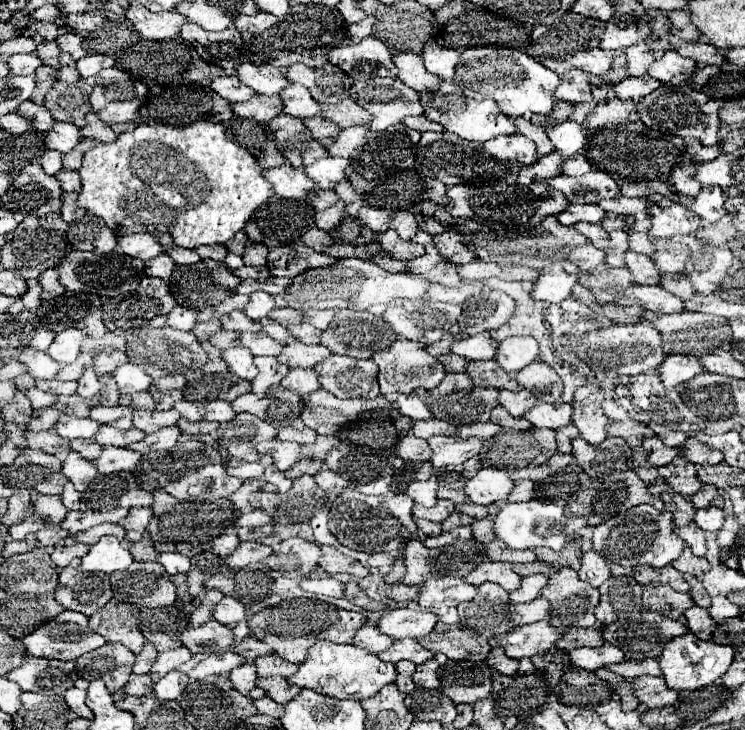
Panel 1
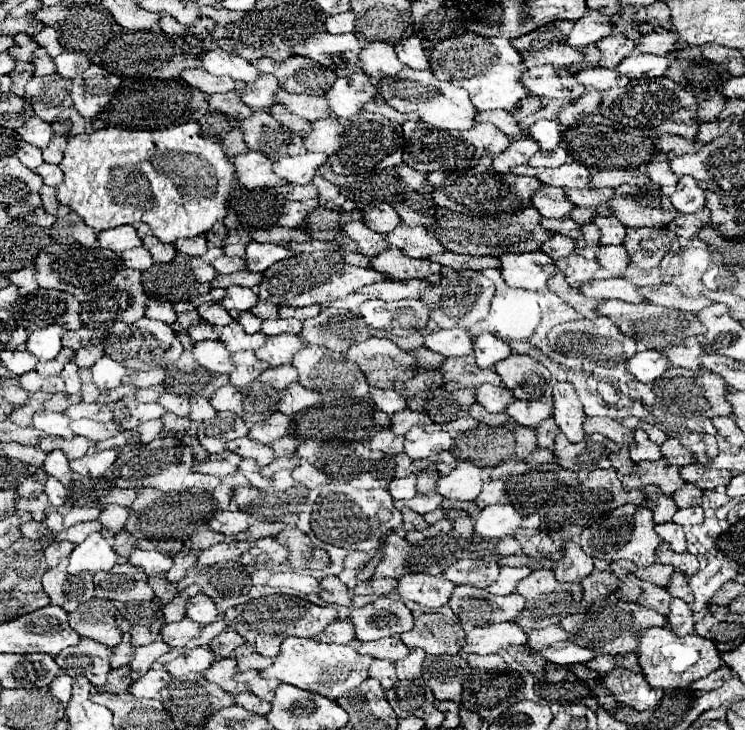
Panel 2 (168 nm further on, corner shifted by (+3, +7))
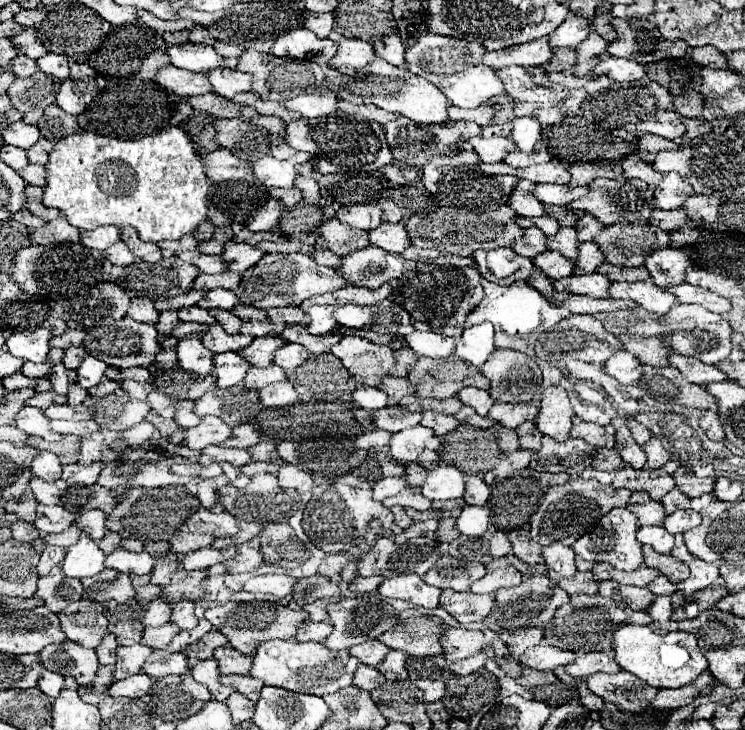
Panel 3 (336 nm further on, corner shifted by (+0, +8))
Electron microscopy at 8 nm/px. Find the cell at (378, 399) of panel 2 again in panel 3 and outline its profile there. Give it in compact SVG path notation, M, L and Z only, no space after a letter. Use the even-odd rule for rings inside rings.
M358 384L358 388L352 394L352 400L366 410L382 410L388 406L388 394L380 388L372 388L372 386L362 386Z

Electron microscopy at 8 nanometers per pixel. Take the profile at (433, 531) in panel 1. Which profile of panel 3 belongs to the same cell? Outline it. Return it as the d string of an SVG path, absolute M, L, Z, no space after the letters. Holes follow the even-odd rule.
M394 506L392 512L394 512L394 522L396 522L400 528L408 528L408 526L414 522L414 520L406 514L406 510L404 510L402 506Z

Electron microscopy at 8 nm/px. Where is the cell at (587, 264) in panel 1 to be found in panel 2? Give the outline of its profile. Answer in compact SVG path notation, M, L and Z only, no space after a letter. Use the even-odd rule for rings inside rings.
M551 235L541 247L539 251L547 253L551 259L559 259L559 257L567 257L567 255L573 255L575 251L575 241L569 239L569 237L561 237L561 235Z

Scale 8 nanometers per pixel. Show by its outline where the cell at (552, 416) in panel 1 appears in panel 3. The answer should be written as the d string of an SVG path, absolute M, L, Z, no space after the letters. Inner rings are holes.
M494 404L490 408L488 416L506 428L518 428L522 422L534 420L538 416L538 406L532 406L532 404Z

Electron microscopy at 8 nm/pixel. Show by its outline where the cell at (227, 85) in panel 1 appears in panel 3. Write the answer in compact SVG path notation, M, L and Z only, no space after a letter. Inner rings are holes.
M164 66L156 78L160 86L166 90L174 92L176 96L198 96L198 94L208 94L212 92L210 80L206 74L196 74L184 68L174 68L174 66Z

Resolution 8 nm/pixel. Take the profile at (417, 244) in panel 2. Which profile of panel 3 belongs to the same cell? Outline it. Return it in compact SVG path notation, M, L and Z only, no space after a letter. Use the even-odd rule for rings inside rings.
M384 222L382 226L370 230L368 234L370 234L370 242L374 246L384 248L388 252L402 254L408 246L412 246L408 230L402 228L402 224L388 224L388 222Z

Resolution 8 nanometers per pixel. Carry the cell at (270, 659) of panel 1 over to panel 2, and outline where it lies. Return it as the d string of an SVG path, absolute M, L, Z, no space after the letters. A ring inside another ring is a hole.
M241 645L235 649L233 657L237 659L237 671L249 671L249 669L265 669L271 665L271 659L257 655L249 645Z

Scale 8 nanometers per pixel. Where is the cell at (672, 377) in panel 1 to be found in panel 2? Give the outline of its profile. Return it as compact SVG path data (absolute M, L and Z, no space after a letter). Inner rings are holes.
M641 351L627 359L625 369L641 383L653 383L657 377L663 375L663 371L669 367L667 359L659 351Z

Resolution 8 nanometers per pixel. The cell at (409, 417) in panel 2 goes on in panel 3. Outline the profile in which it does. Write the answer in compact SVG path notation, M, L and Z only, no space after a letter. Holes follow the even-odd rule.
M388 406L388 408L374 412L374 424L388 432L398 432L398 430L416 426L420 424L420 420L422 420L420 412L412 412L400 406Z

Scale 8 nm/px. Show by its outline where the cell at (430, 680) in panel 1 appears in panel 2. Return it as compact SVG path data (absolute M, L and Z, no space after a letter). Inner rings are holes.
M421 649L411 651L407 659L395 663L397 677L399 679L419 679L421 677L421 663L423 663L423 659L425 659L425 651L421 651Z

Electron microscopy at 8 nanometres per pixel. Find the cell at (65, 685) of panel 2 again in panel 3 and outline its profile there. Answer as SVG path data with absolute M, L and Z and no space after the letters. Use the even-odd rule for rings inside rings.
M42 670L42 680L38 680L38 688L44 694L48 694L50 698L56 698L60 694L62 686L64 686L64 676L50 672L50 670Z

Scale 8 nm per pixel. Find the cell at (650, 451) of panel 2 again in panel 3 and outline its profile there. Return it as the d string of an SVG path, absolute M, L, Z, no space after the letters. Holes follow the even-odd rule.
M622 426L616 430L616 446L618 454L622 456L624 462L628 462L632 468L644 468L646 464L646 452L642 446L636 444L636 440L632 438L632 432L628 430L628 426Z

